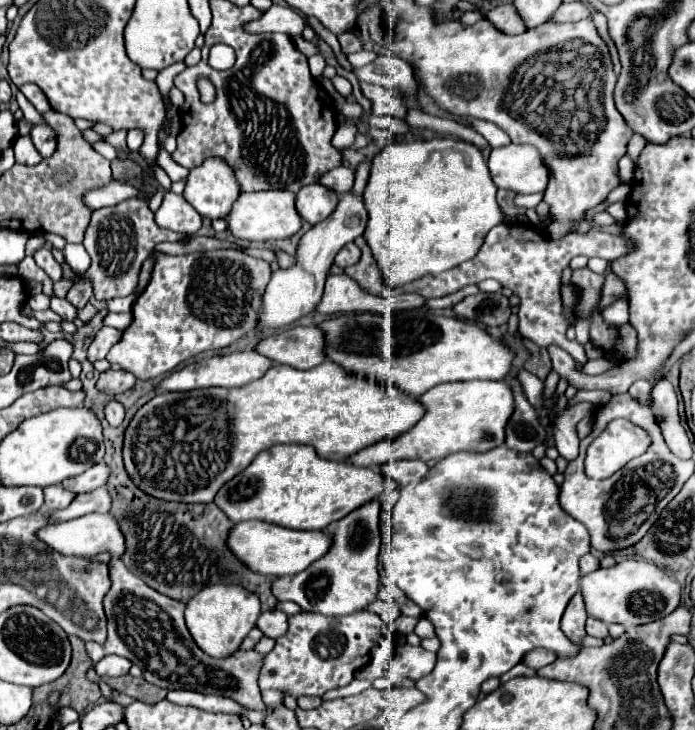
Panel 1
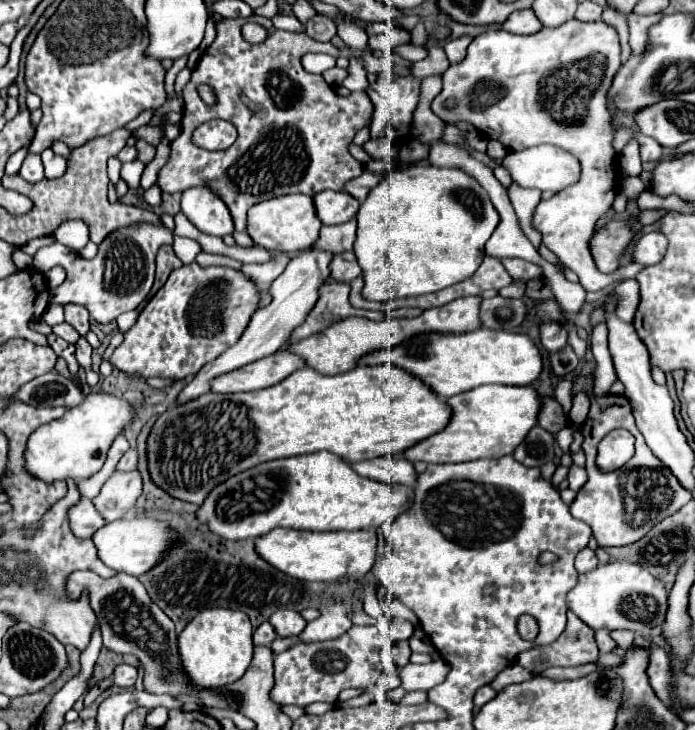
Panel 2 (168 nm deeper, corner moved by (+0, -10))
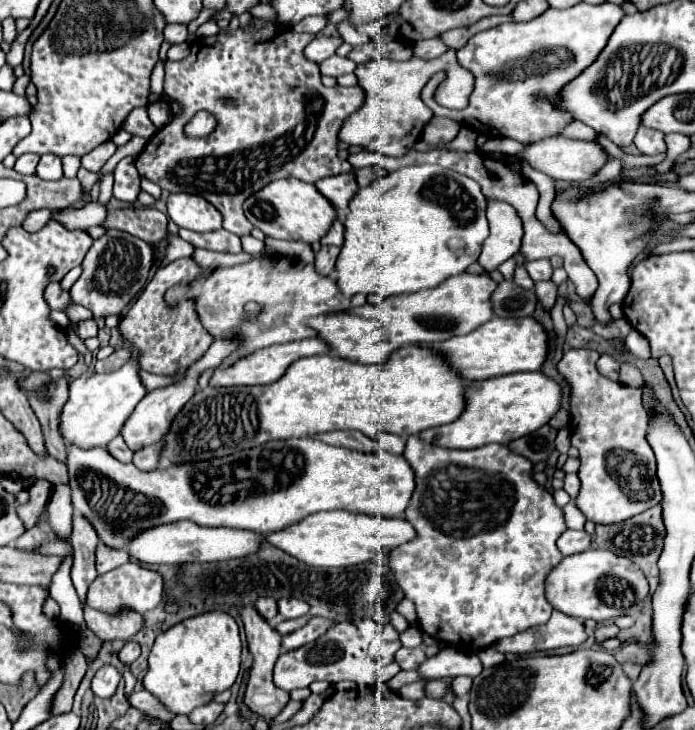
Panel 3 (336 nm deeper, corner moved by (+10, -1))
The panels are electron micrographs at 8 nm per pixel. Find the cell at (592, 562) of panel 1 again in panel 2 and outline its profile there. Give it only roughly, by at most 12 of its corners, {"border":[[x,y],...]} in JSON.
{"border":[[588,546],[576,554],[580,574],[598,566],[594,550]]}

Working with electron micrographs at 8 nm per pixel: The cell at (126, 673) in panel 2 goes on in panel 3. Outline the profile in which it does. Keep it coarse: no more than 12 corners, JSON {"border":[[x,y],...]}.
{"border":[[128,641],[118,653],[120,663],[130,665],[140,655],[140,645]]}

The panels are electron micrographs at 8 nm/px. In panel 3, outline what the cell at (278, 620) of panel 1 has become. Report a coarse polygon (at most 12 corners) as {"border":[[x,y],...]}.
{"border":[[278,599],[278,613],[296,619],[308,613],[300,599]]}

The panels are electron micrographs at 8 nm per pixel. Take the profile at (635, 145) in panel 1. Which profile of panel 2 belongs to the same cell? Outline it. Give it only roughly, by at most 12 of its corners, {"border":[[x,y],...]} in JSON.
{"border":[[644,134],[640,140],[642,162],[658,162],[664,148]]}

